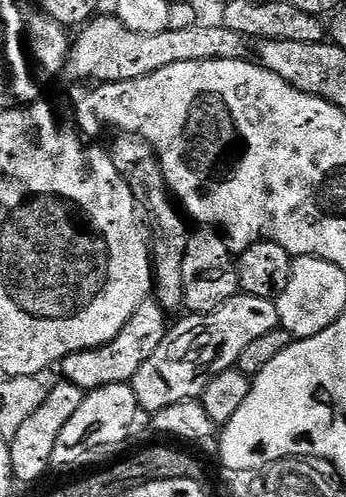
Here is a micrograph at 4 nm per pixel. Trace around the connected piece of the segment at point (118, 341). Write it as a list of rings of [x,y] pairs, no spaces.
[[[157,301],[143,302],[141,310],[131,316],[108,344],[69,354],[60,363],[61,377],[65,381],[71,382],[73,386],[79,386],[84,392],[102,389],[106,385],[133,383],[136,372],[140,372],[144,360],[148,360],[148,356],[152,356],[152,352],[156,352],[156,348],[160,348],[160,340],[164,340],[168,329],[166,318],[168,318],[167,313],[158,305]]]

